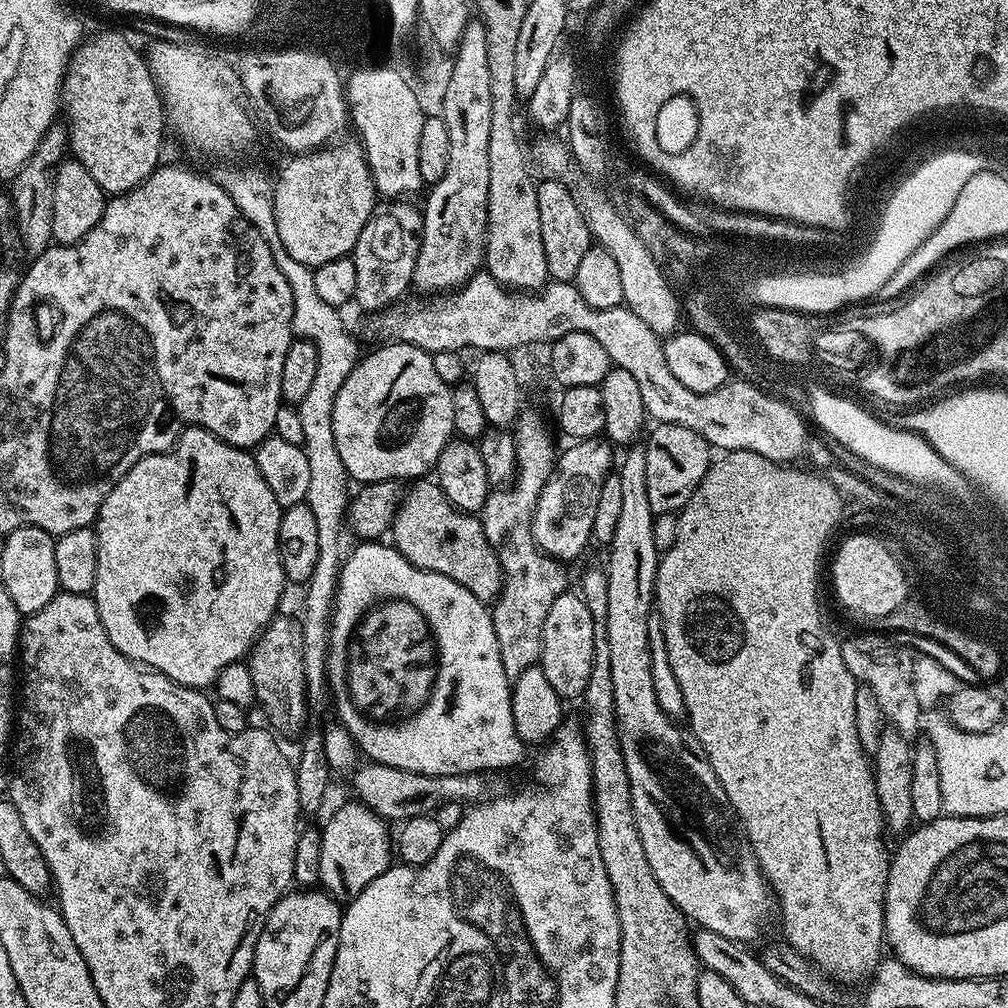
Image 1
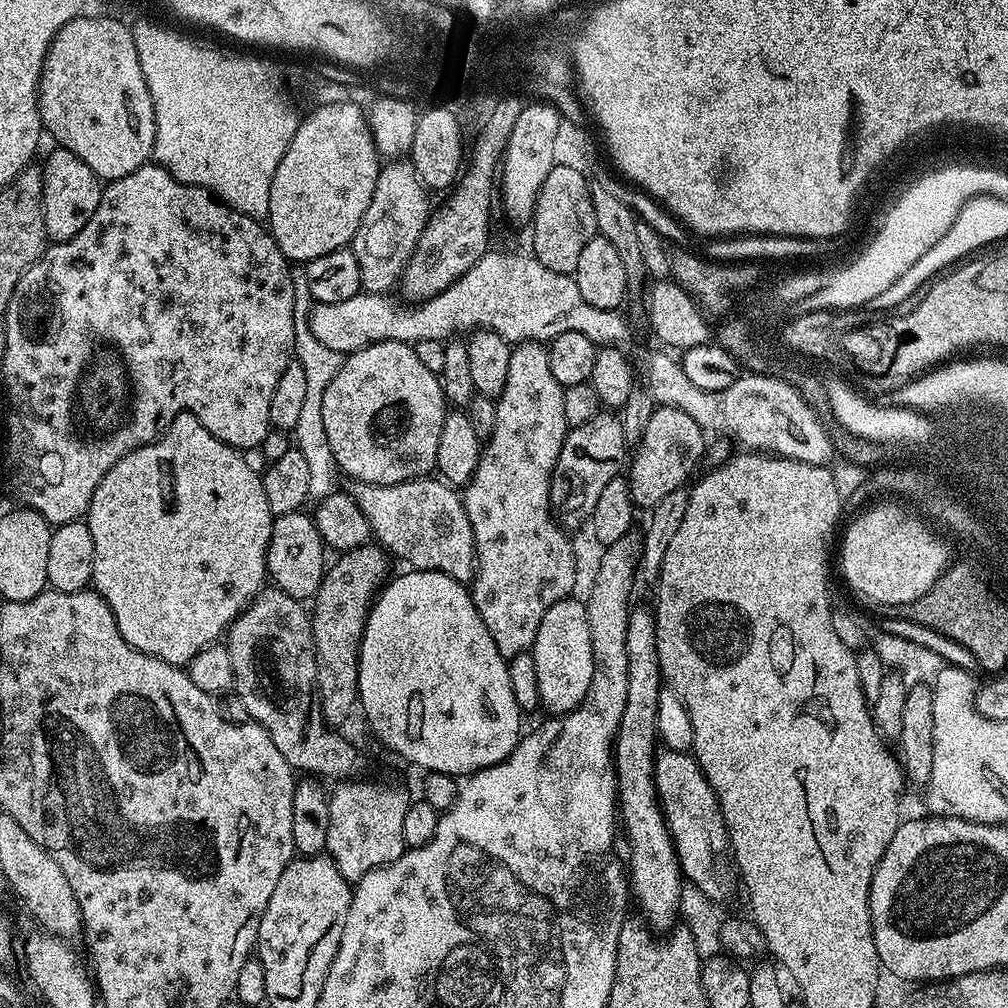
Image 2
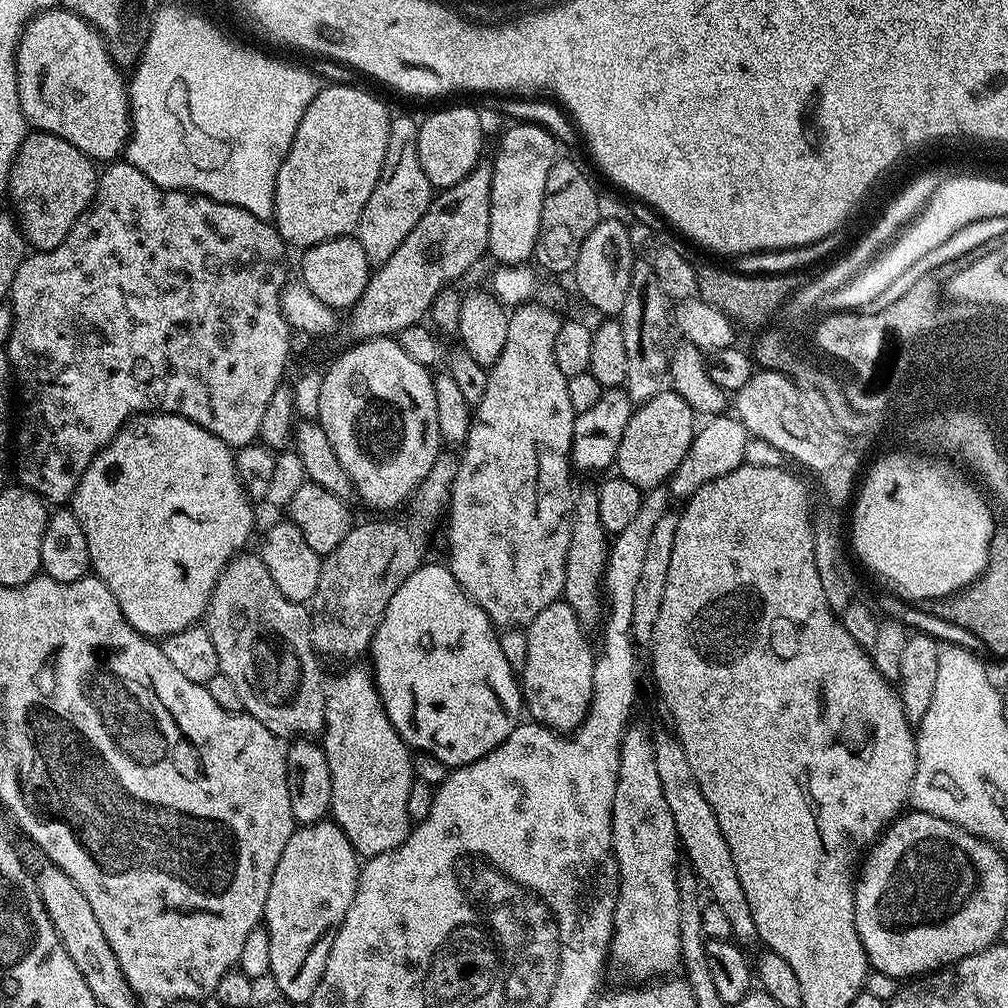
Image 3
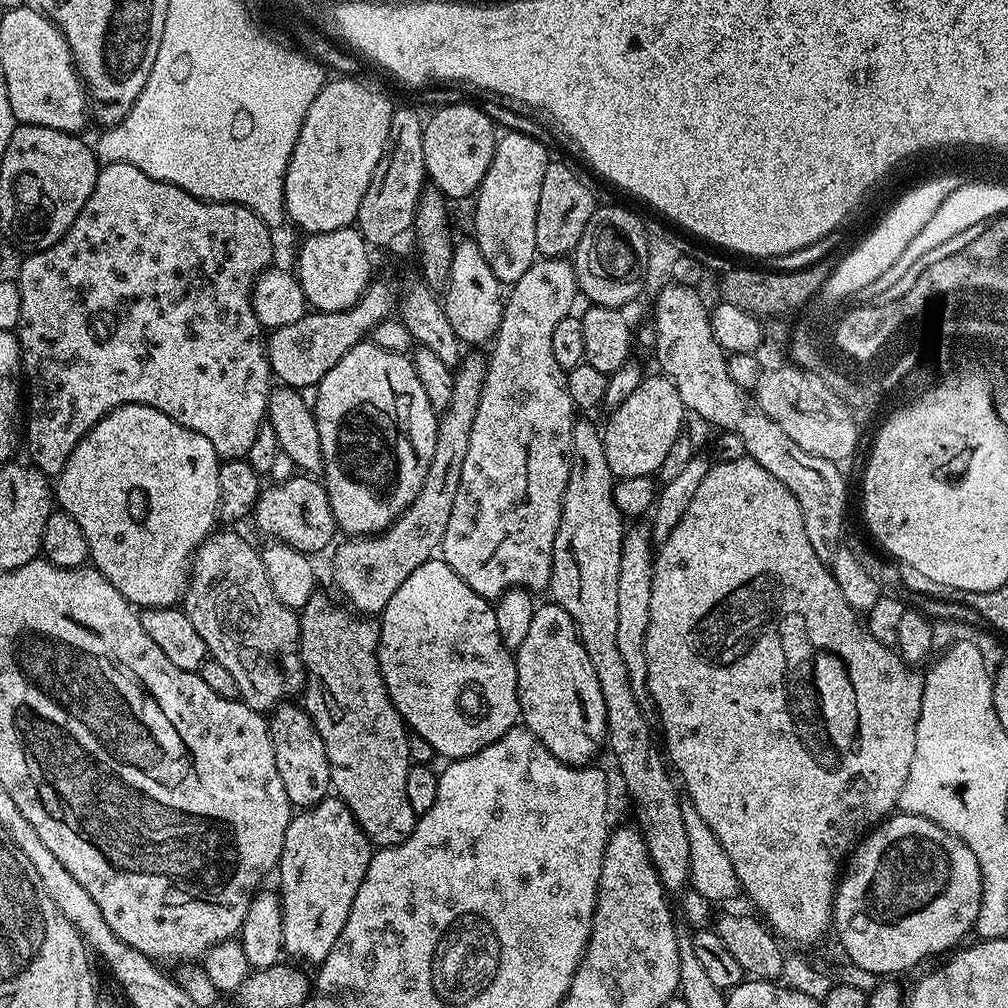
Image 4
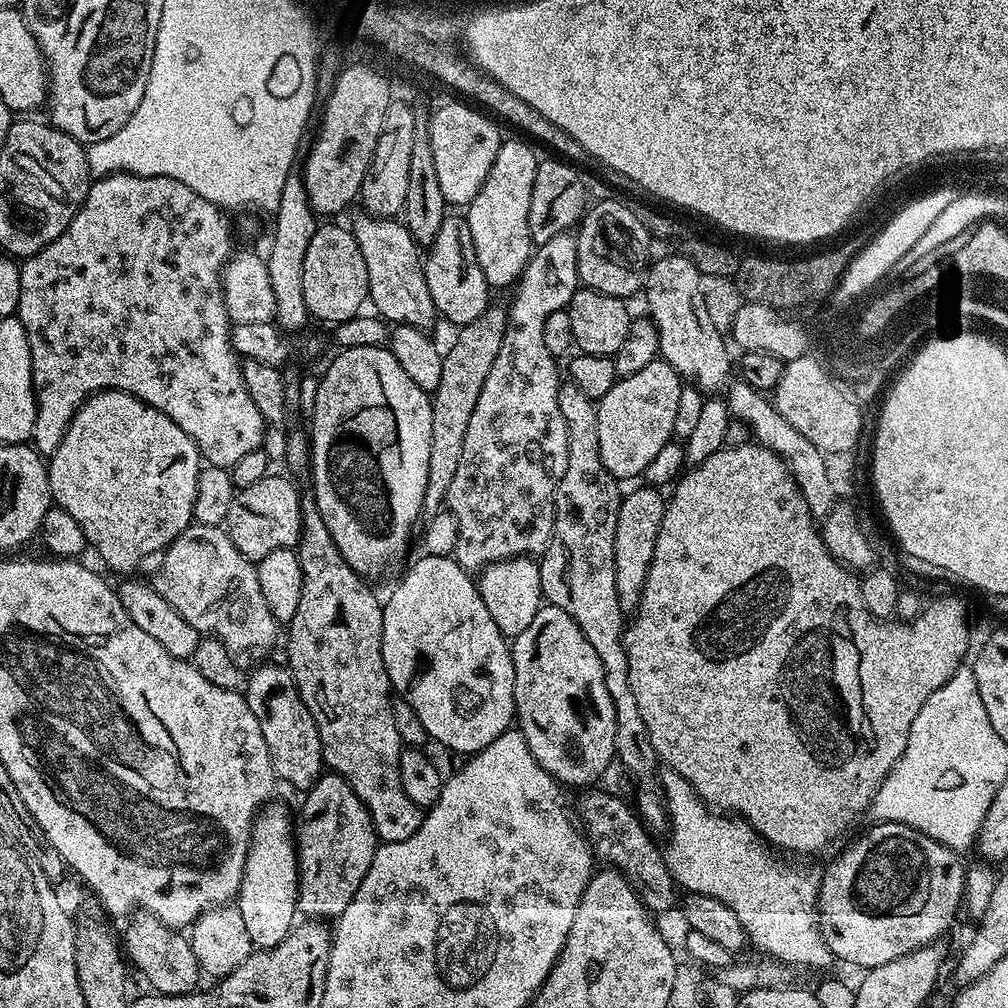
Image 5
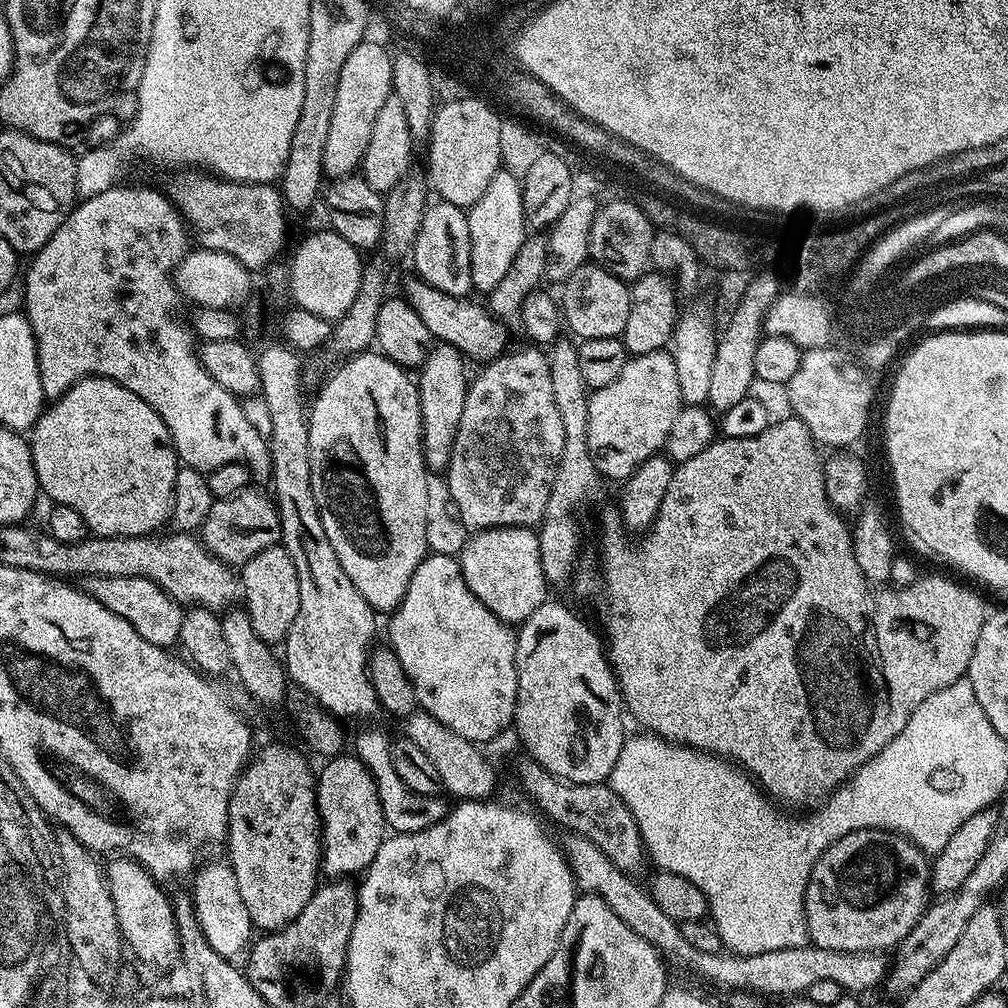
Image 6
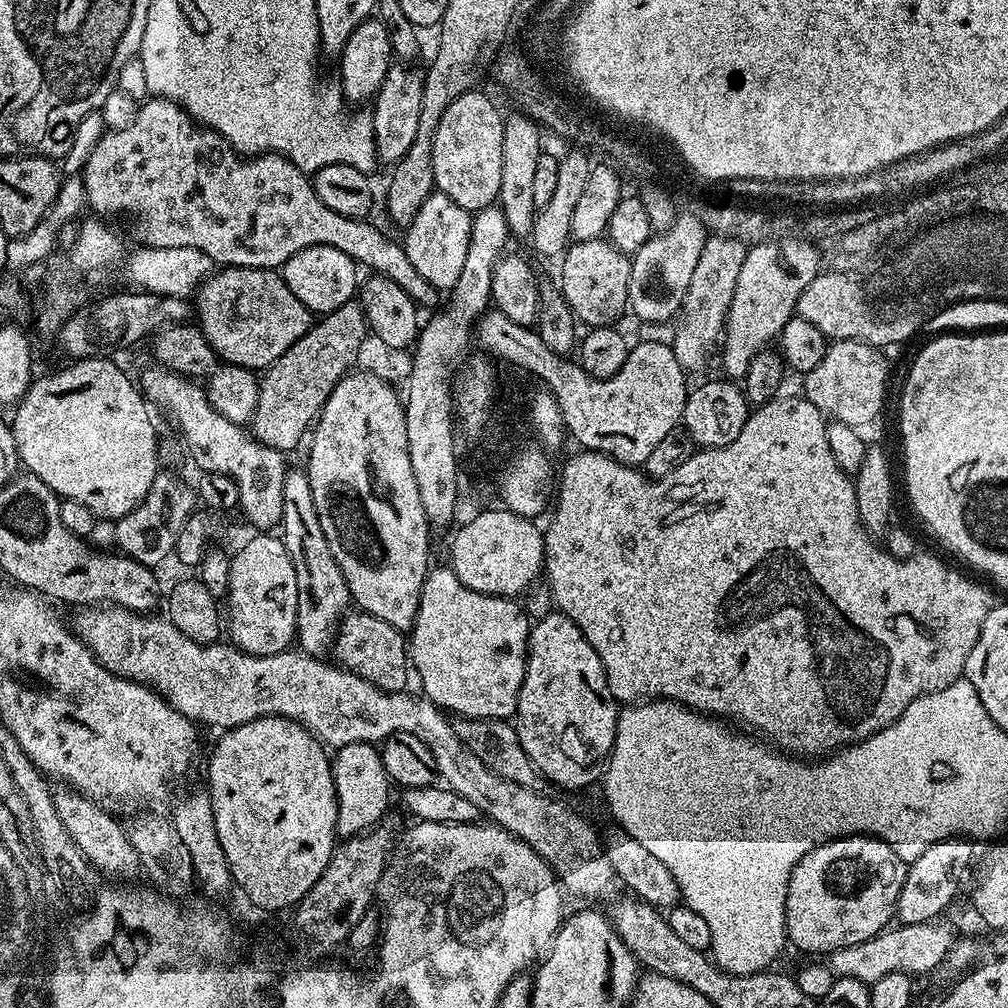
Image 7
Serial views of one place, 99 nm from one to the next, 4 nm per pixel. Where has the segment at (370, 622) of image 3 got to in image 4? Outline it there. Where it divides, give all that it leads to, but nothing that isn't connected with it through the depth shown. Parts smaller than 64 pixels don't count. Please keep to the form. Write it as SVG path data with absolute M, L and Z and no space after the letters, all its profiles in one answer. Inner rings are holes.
M465 355L456 365L452 373L454 395L450 398L448 409L439 413L434 458L422 482L422 490L418 490L414 502L410 502L407 510L383 532L348 538L343 541L345 544L335 545L337 548L332 556L332 580L336 583L337 590L344 595L343 603L351 611L368 618L383 613L390 598L394 598L394 590L398 590L398 586L402 586L402 582L406 582L406 578L410 578L410 574L414 574L418 566L440 552L440 543L450 526L458 482L462 482L462 462L466 462L470 430L474 430L474 414L478 414L478 402L487 369L488 361L483 355Z

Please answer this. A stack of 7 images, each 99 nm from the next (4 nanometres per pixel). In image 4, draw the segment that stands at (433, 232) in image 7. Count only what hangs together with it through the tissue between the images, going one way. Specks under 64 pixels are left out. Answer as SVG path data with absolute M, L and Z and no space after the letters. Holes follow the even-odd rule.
M468 238L453 247L449 284L442 293L442 303L446 318L450 318L450 326L454 326L454 334L458 334L461 345L487 345L495 337L500 329L506 299L505 293L500 293L500 288L501 280L494 270L490 270L486 258L482 258L482 250L478 250L475 239Z

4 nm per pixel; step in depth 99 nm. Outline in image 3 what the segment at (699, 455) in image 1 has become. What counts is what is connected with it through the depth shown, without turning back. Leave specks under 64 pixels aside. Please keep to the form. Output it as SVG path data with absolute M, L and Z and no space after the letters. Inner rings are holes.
M665 390L658 393L654 398L650 398L645 404L639 405L633 411L630 422L622 434L622 442L618 442L618 454L614 465L619 479L630 482L641 490L647 490L659 484L668 484L671 477L678 470L679 463L682 462L690 450L694 435L694 425L692 426L694 413L692 407L686 403L677 392Z

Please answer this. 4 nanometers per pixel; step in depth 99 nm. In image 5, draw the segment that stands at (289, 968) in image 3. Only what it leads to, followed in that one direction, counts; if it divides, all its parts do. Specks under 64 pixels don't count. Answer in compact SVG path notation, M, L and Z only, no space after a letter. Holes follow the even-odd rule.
M324 774L321 775L318 780L316 780L315 784L307 791L303 793L304 796L304 805L300 808L300 816L298 812L298 819L295 821L294 824L294 835L296 838L296 861L300 863L300 889L298 890L298 898L296 899L299 911L301 913L305 912L305 917L308 918L328 918L324 916L332 916L331 918L339 918L340 915L346 910L346 906L350 906L350 902L354 898L354 894L358 894L358 886L362 886L362 878L366 878L366 870L370 870L370 862L374 862L374 854L376 853L377 847L378 847L378 837L376 834L376 831L374 830L374 826L372 825L372 819L370 818L370 814L366 810L366 806L364 803L358 798L358 794L354 794L354 790L350 786L350 782L346 782L346 778L342 778L341 776L335 775L335 774Z

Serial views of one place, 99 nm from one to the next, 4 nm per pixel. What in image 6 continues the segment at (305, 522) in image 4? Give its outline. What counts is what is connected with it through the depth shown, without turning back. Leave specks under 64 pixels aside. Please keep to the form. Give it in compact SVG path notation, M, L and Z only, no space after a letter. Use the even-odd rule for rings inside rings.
M249 486L229 500L213 499L210 514L206 514L206 522L198 530L199 539L210 554L226 565L242 566L250 562L254 554L262 554L262 550L281 543L280 512L275 499L265 492L255 492L255 487Z

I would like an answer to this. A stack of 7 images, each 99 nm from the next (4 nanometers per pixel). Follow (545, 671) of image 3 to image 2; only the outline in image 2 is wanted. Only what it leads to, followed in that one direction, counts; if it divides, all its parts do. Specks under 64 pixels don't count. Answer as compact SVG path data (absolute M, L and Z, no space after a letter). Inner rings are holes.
M569 598L567 600L559 600L554 602L554 606L550 606L550 610L546 610L546 615L542 617L542 626L538 626L538 634L534 638L532 647L530 649L532 657L534 658L534 666L538 670L538 694L540 695L540 702L543 711L548 711L548 714L563 714L565 712L573 712L574 709L580 707L580 703L586 698L586 694L592 685L592 679L596 671L594 670L594 646L590 638L590 622L588 621L588 606L583 599Z

